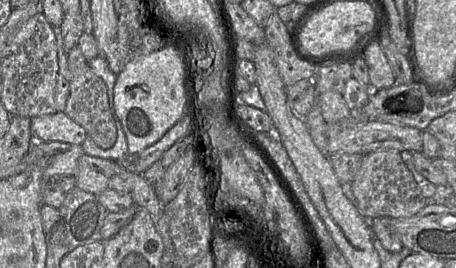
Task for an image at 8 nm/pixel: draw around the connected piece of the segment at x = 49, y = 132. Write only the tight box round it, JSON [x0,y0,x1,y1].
[30,112,87,145]

